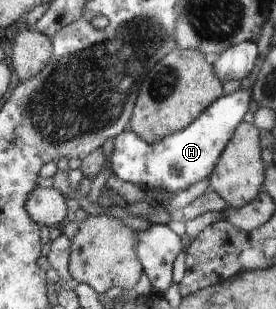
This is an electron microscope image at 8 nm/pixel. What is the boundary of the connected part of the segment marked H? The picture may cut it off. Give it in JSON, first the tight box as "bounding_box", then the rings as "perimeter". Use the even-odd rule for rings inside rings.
{"bounding_box":[111,89,252,198],"perimeter":[[[238,89],[217,98],[192,124],[155,143],[147,143],[132,130],[122,133],[114,140],[111,170],[120,180],[136,184],[149,198],[173,196],[196,182],[208,180],[236,127],[249,112],[252,96],[252,90]]]}

